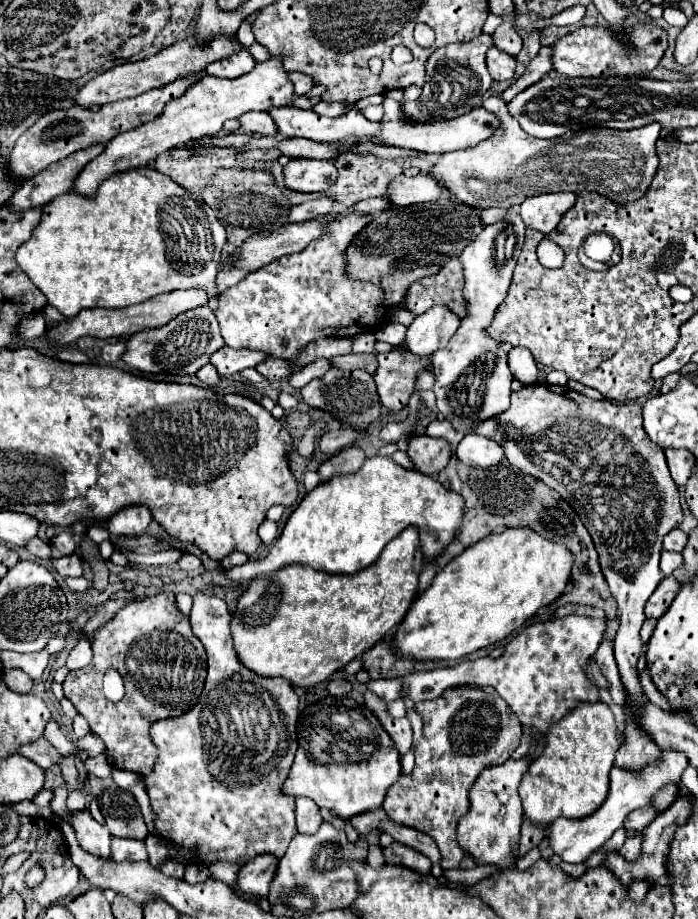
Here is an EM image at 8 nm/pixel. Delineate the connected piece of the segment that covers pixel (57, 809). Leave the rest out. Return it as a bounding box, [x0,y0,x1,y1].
[50,784,110,858]

